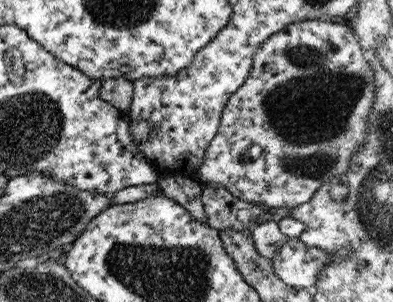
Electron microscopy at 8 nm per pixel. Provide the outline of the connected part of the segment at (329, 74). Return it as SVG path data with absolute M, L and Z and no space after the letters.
M335 20L299 21L288 24L283 30L270 36L261 45L261 49L255 53L247 80L229 97L224 106L218 131L205 149L204 160L200 164L197 175L198 180L204 184L220 184L221 187L225 187L233 196L239 197L243 202L259 204L265 208L291 209L306 203L322 187L322 184L345 174L351 158L360 151L362 144L366 141L366 122L376 93L371 60L365 56L359 43L359 39L348 24Z

